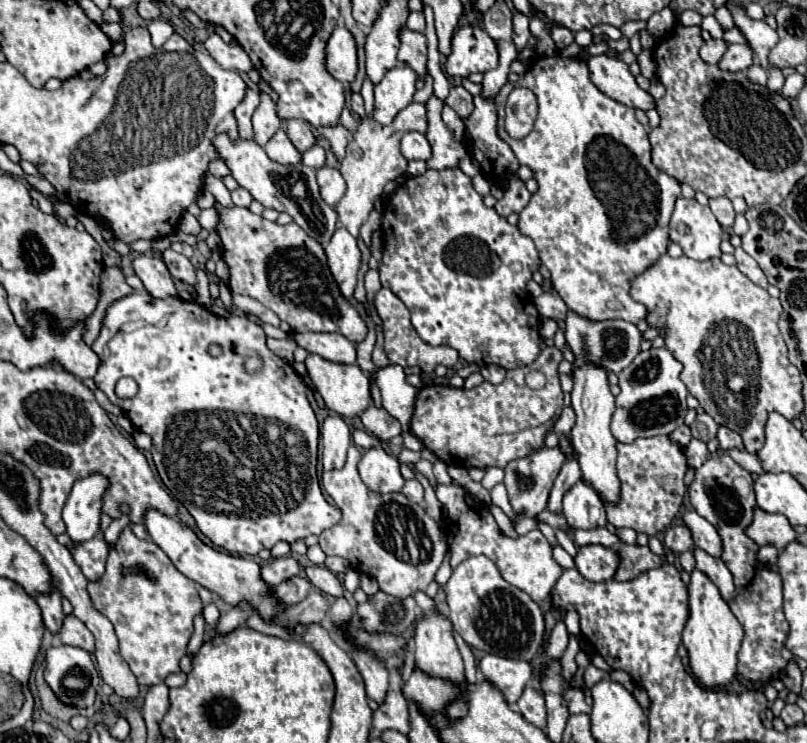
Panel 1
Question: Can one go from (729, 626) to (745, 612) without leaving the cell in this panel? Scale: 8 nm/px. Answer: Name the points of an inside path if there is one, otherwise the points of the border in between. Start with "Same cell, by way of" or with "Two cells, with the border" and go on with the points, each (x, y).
Two cells, with the border (726, 601), (729, 609), (737, 618), (737, 621), (741, 623), (745, 632), (738, 654), (738, 672)

